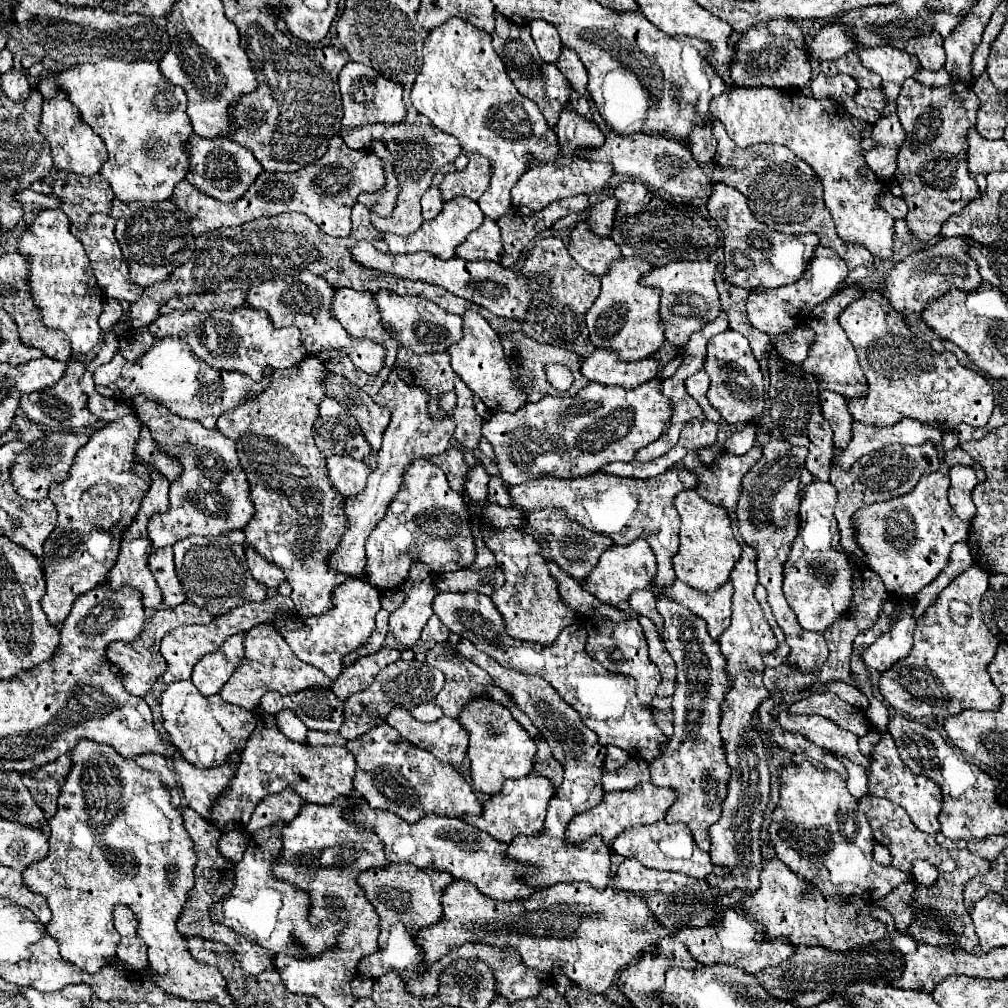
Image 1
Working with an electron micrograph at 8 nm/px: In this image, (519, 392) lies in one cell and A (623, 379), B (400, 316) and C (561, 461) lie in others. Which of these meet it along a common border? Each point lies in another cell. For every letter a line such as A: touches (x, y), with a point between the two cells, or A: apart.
A: apart
B: touches (461, 332)
C: touches (510, 412)

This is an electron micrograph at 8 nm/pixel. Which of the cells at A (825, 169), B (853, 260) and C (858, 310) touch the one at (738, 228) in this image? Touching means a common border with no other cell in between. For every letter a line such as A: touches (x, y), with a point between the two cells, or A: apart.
A: apart
B: touches (764, 222)
C: apart

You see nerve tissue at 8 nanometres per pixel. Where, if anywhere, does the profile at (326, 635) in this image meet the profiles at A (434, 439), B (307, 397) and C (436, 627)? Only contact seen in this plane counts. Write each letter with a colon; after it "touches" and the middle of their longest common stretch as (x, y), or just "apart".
A: touches (356, 578)
B: touches (330, 599)
C: apart

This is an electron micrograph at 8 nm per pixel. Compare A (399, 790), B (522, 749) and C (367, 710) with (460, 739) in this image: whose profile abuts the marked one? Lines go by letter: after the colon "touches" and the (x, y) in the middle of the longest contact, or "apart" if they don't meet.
A: touches (420, 746)
B: touches (466, 735)
C: touches (393, 709)

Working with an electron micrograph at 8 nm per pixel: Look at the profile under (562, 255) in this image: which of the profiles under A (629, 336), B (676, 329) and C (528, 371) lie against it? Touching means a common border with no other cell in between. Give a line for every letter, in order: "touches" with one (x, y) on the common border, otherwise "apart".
A: touches (587, 311)
B: apart
C: touches (561, 348)

